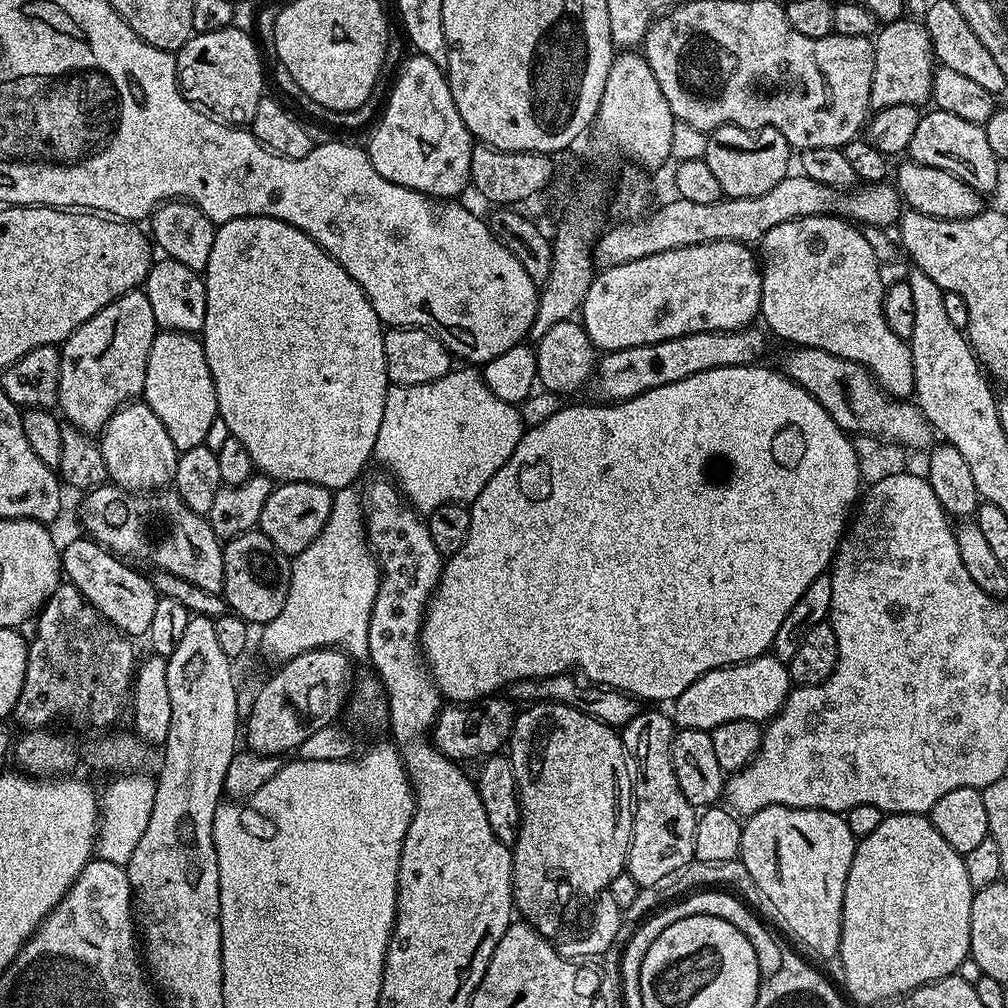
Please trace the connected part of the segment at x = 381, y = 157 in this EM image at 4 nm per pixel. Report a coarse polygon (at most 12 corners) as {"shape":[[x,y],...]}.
{"shape":[[412,54],[366,143],[397,189],[456,198],[474,137]]}

